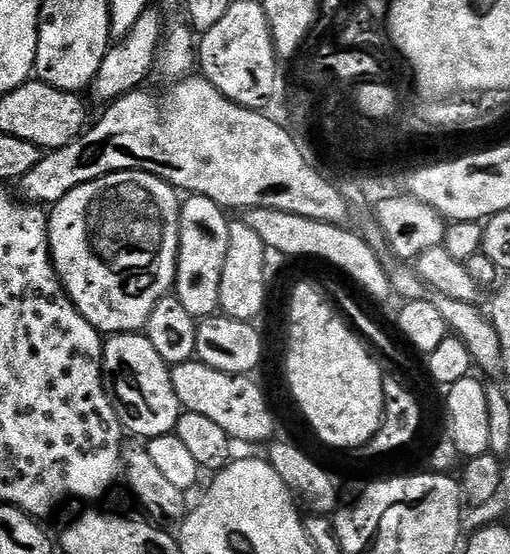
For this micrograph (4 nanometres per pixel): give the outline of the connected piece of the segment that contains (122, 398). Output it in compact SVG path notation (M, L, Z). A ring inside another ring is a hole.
M118 332L109 335L104 340L104 389L109 396L110 402L116 400L112 407L114 414L120 412L132 428L138 432L149 431L153 436L166 436L175 433L176 423L182 414L178 394L174 394L172 385L172 368L154 350L154 346L148 338L137 332ZM140 408L144 410L140 414ZM144 419L144 420L143 420Z

